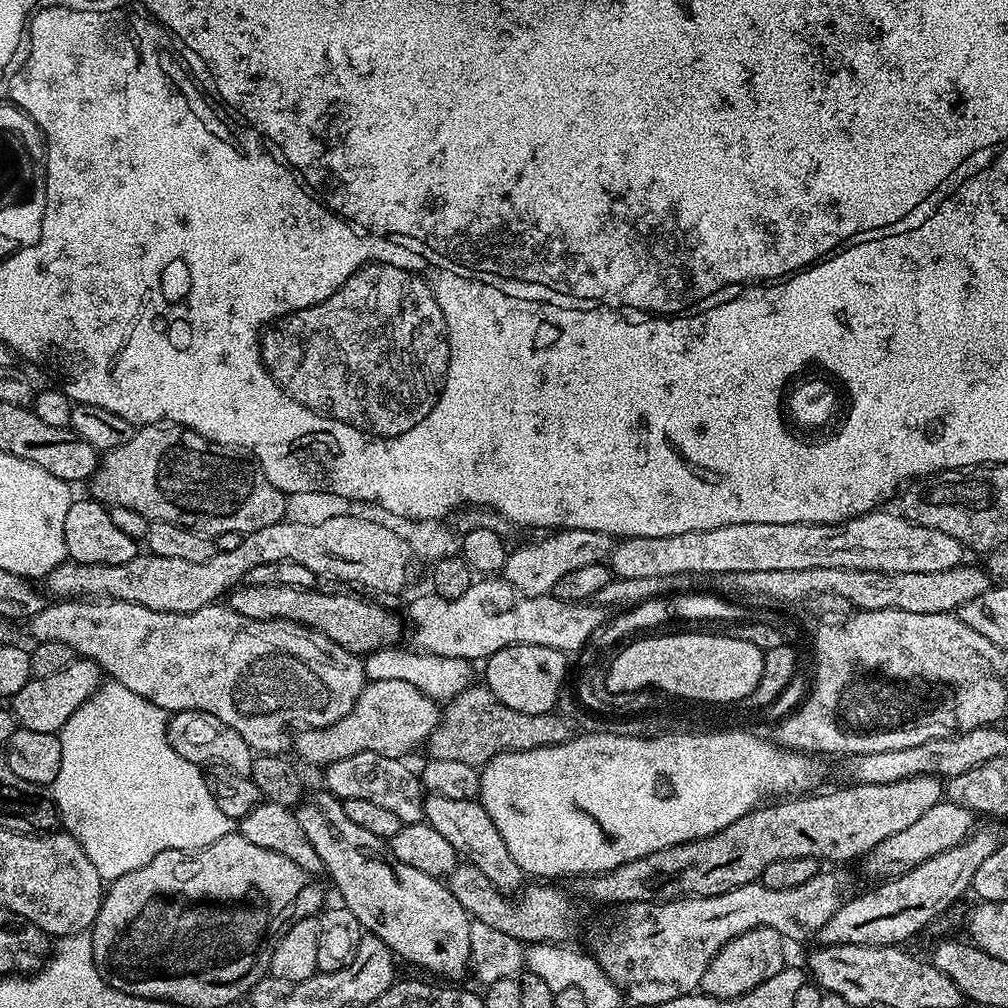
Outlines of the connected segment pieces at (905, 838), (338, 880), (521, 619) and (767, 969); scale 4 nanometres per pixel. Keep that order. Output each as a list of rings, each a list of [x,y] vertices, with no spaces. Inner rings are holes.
[[[941,802],[930,806],[930,810],[926,810],[926,814],[918,818],[918,822],[906,826],[906,830],[898,830],[898,834],[886,838],[886,842],[878,842],[878,846],[874,846],[874,850],[870,850],[868,855],[863,857],[864,872],[868,876],[873,876],[873,881],[876,882],[900,876],[921,864],[926,858],[934,858],[934,854],[942,854],[958,846],[969,837],[970,829],[973,827],[972,820],[973,813],[960,804]]]
[[[327,790],[319,791],[309,791],[295,813],[298,826],[302,826],[302,830],[306,830],[306,838],[310,838],[310,846],[314,846],[318,858],[322,858],[326,876],[336,883],[344,899],[341,900],[343,907],[348,908],[354,918],[358,918],[360,927],[367,935],[382,938],[382,942],[390,946],[392,955],[401,961],[409,960],[416,967],[433,972],[436,975],[433,977],[448,982],[463,981],[460,979],[464,975],[467,977],[470,972],[470,926],[473,919],[466,910],[462,910],[462,902],[454,898],[443,879],[422,874],[422,870],[414,870],[414,866],[406,866],[406,862],[395,860],[385,841],[350,819],[340,799]]]
[[[480,578],[472,583],[470,590],[462,594],[462,598],[447,600],[435,594],[420,596],[408,608],[408,616],[412,619],[413,649],[430,654],[438,654],[446,658],[462,658],[469,662],[483,662],[511,644],[522,646],[550,646],[565,654],[573,654],[588,639],[595,637],[604,628],[605,609],[592,602],[571,604],[562,602],[557,596],[523,596],[514,586],[510,586],[503,578]]]
[[[755,928],[746,930],[746,934],[738,934],[738,938],[726,942],[726,946],[714,954],[710,966],[706,966],[706,974],[702,974],[699,991],[705,996],[725,997],[741,996],[754,990],[754,986],[766,982],[766,978],[774,978],[778,970],[785,968],[784,947],[784,937],[769,928]]]

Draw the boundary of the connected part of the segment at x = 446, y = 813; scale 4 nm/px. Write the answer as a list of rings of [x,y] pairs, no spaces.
[[[431,794],[425,795],[424,820],[431,828],[438,830],[438,834],[442,834],[442,838],[446,838],[446,842],[450,842],[450,846],[454,846],[456,853],[467,863],[482,870],[482,874],[486,874],[486,878],[494,882],[499,892],[516,894],[525,887],[526,873],[520,869],[518,862],[514,862],[510,849],[506,847],[506,841],[502,839],[502,834],[498,834],[498,826],[494,826],[490,814],[486,814],[479,799],[458,801]]]

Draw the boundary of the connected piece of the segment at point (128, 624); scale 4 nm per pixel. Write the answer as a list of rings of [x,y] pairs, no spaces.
[[[92,598],[57,599],[55,602],[45,603],[44,608],[38,610],[38,614],[34,614],[27,621],[26,627],[32,631],[33,641],[66,642],[66,646],[70,646],[77,657],[93,660],[100,667],[101,673],[108,675],[109,672],[112,675],[109,677],[115,683],[126,686],[126,690],[134,690],[134,694],[146,698],[154,706],[164,709],[165,713],[171,714],[174,712],[185,712],[186,710],[198,710],[206,714],[214,714],[214,718],[222,718],[222,722],[226,722],[226,726],[231,726],[232,729],[238,730],[238,734],[242,734],[242,738],[246,738],[246,742],[251,746],[253,753],[256,754],[279,756],[287,753],[289,751],[287,748],[290,748],[288,731],[295,724],[298,726],[297,729],[300,730],[325,728],[342,718],[346,718],[346,714],[350,714],[358,694],[362,694],[366,683],[366,675],[364,676],[366,664],[363,659],[359,664],[352,664],[352,668],[348,668],[348,664],[336,664],[336,660],[328,660],[329,654],[322,650],[320,644],[314,643],[311,638],[299,640],[292,633],[295,631],[283,623],[275,620],[251,620],[242,614],[238,614],[233,608],[227,606],[220,607],[217,607],[216,604],[207,604],[202,610],[194,610],[193,612],[155,612],[146,606],[138,606],[125,600],[97,602]]]

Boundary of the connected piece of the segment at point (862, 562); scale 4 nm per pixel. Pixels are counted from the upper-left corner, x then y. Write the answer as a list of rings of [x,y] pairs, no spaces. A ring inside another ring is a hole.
[[[877,510],[868,512],[865,516],[856,516],[853,520],[843,520],[840,524],[767,524],[766,522],[750,522],[749,524],[731,524],[722,526],[718,530],[698,530],[690,534],[674,534],[666,538],[638,538],[630,536],[621,539],[612,549],[610,567],[621,580],[626,578],[654,578],[666,574],[690,574],[693,578],[705,578],[726,574],[727,572],[754,572],[756,570],[818,570],[819,568],[841,568],[842,570],[878,570],[890,574],[934,574],[938,570],[950,570],[960,567],[965,559],[966,549],[958,542],[958,538],[950,538],[950,534],[942,534],[942,530],[930,526],[918,526],[910,522],[904,515],[895,511],[884,512]]]

